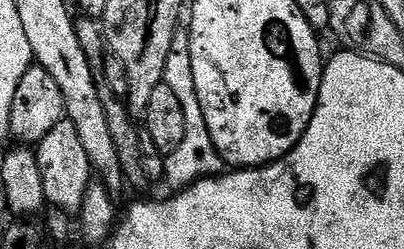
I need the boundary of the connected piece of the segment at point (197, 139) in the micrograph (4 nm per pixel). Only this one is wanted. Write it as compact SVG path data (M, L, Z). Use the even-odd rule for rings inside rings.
M181 26L173 34L173 47L169 50L169 58L165 62L163 83L173 90L173 94L181 102L181 110L185 110L185 139L181 146L173 150L163 161L163 180L172 184L172 189L190 188L198 180L208 176L218 176L224 171L223 155L213 146L213 138L209 134L209 126L205 126L205 114L201 114L201 98L197 98L197 85L193 83L193 54L191 53L191 34Z

